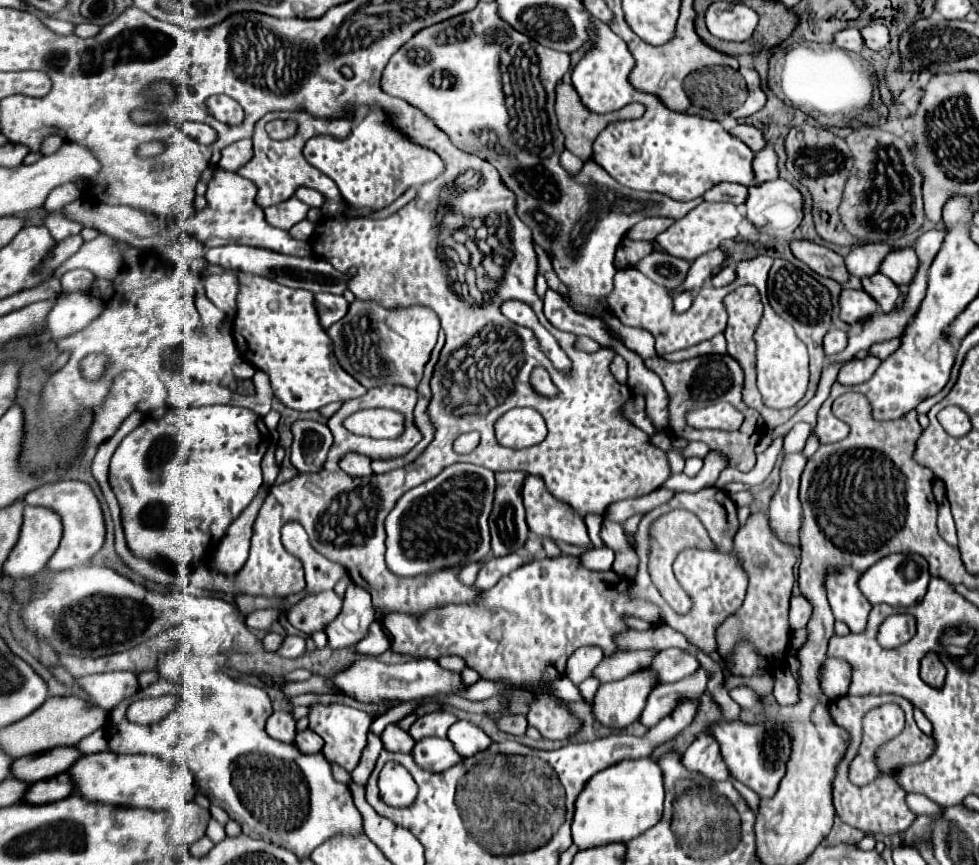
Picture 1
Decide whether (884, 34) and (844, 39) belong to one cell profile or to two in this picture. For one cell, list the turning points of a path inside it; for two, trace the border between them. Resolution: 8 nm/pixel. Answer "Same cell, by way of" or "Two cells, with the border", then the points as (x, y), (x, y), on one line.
Two cells, with the border (860, 30), (860, 33), (864, 38), (866, 48)

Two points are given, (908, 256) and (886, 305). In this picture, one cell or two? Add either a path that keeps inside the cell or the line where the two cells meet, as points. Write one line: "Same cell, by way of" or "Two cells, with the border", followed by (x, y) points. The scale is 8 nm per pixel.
Two cells, with the border (880, 272), (890, 277), (890, 279), (894, 281), (896, 285), (899, 285), (899, 288), (903, 289), (904, 291)

